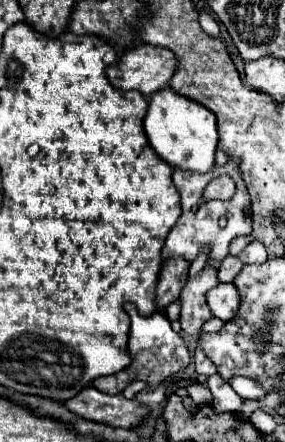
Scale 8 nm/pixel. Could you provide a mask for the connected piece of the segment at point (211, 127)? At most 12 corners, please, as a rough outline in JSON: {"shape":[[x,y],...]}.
{"shape":[[169,87],[151,95],[149,145],[171,167],[215,165],[217,119]]}

